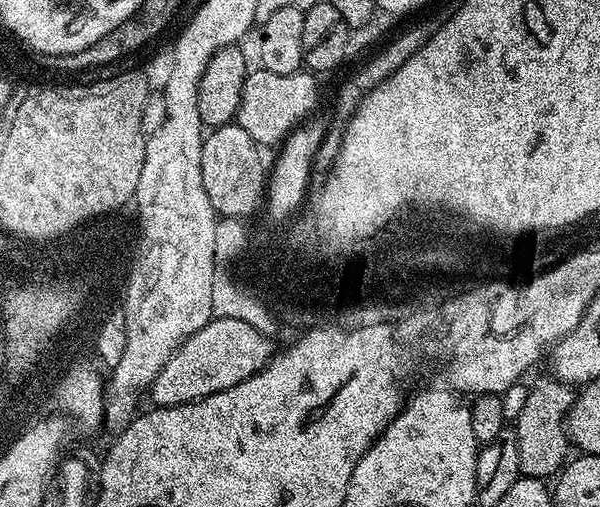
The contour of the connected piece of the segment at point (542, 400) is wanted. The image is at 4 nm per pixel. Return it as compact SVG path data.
M546 375L539 378L534 385L530 384L528 391L527 403L523 403L523 411L519 411L515 419L519 467L524 476L549 479L561 472L570 456L571 442L566 425L569 408L575 400L575 389L552 375Z

